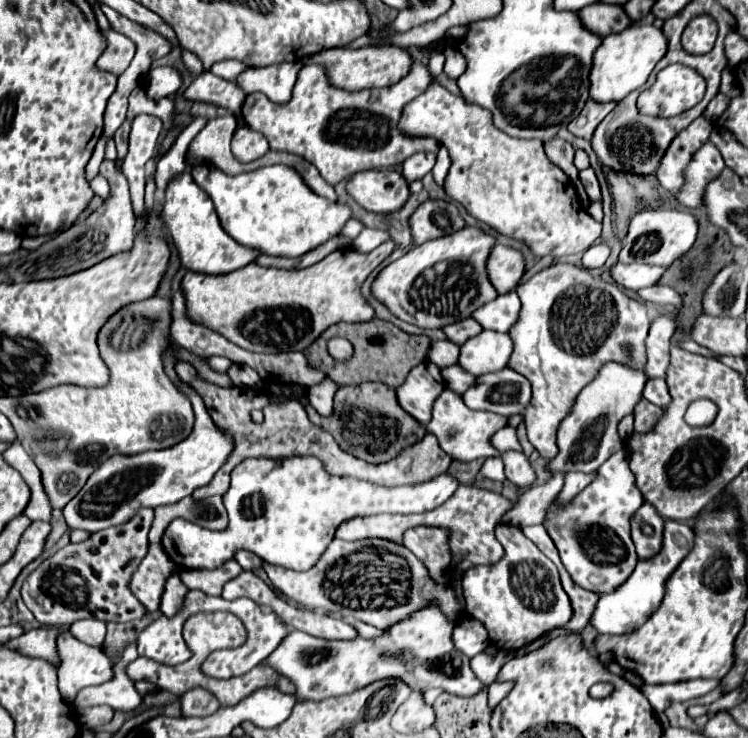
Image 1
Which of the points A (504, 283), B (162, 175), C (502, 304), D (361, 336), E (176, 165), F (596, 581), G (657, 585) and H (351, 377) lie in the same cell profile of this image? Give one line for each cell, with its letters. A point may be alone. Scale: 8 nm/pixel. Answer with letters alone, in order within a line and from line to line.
A
B E
C
D H
F
G

